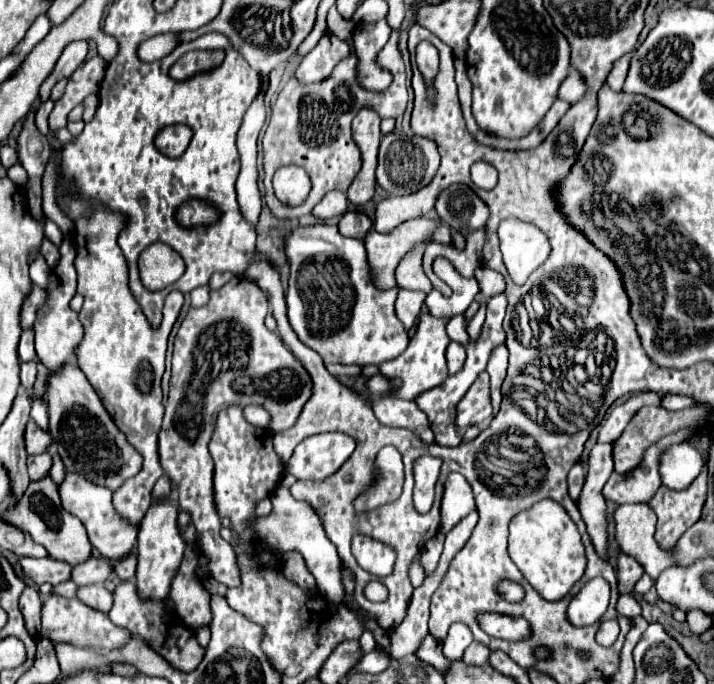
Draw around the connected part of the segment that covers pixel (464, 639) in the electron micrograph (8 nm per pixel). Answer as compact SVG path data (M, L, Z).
M453 623L443 641L443 655L447 659L461 659L467 645L473 641L471 631L463 623Z

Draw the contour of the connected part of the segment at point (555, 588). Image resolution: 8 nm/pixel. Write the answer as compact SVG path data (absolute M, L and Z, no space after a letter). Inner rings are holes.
M551 499L539 501L511 519L509 557L539 595L549 601L567 595L586 567L585 549L575 523L565 509Z

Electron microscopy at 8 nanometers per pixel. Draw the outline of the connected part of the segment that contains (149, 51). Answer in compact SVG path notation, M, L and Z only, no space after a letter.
M163 33L155 35L153 39L147 39L139 47L139 57L143 61L159 61L161 57L167 57L175 47L179 45L177 33Z

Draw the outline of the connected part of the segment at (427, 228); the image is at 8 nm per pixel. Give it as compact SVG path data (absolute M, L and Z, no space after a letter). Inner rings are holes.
M417 217L397 225L389 233L379 233L371 229L365 235L365 249L367 260L372 269L373 282L378 289L394 288L397 283L395 271L407 249L419 243L425 237L431 237L431 229L435 227L435 219ZM381 281L381 283L379 283Z

